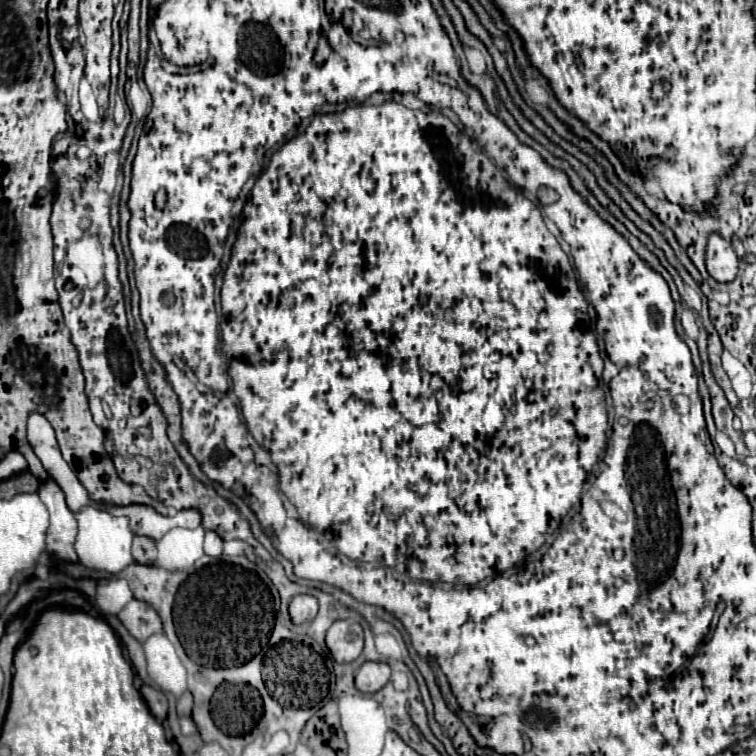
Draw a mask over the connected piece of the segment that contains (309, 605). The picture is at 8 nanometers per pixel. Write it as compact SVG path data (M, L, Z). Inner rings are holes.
M299 594L291 600L289 604L289 614L291 614L291 620L295 624L303 624L307 620L313 620L317 616L317 608L319 608L319 602L315 596L309 596L309 594Z

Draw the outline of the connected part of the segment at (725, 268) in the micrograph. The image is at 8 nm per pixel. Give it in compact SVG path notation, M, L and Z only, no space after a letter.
M709 234L707 238L705 266L717 282L729 282L737 274L737 256L733 254L733 246L729 246L729 242L725 242L719 234Z

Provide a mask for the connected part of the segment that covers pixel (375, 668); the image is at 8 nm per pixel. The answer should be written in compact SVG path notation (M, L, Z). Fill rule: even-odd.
M365 662L359 670L359 674L355 676L355 686L365 692L365 694L373 694L377 690L381 690L391 678L391 668L385 662Z

